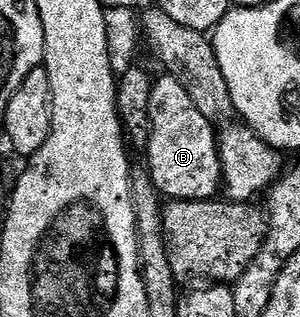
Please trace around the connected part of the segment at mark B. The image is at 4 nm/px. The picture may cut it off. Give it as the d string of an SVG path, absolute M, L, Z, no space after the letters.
M160 74L155 77L152 93L150 94L150 138L146 155L146 167L152 176L152 185L156 187L161 197L168 200L211 200L217 195L216 191L221 191L224 183L224 167L220 161L220 148L218 145L218 132L213 121L206 118L190 102L190 94L186 94L186 89L182 87L182 82L178 78L167 74Z

